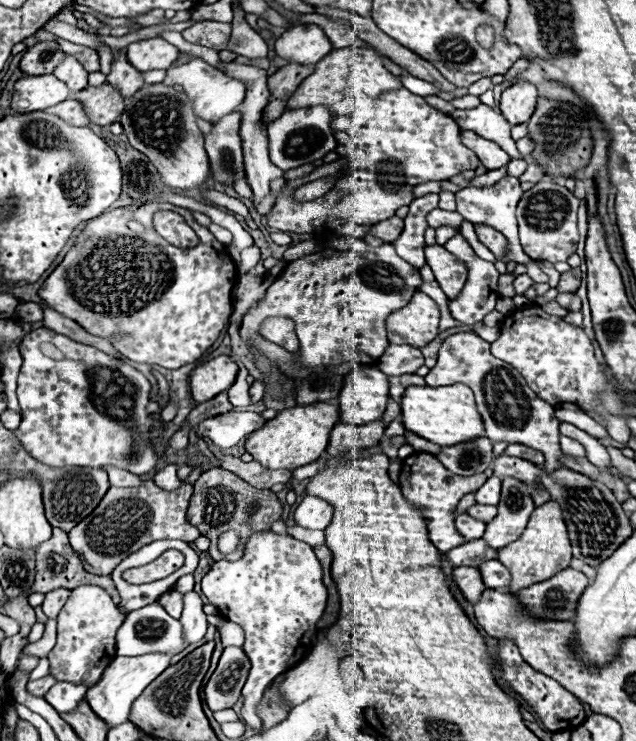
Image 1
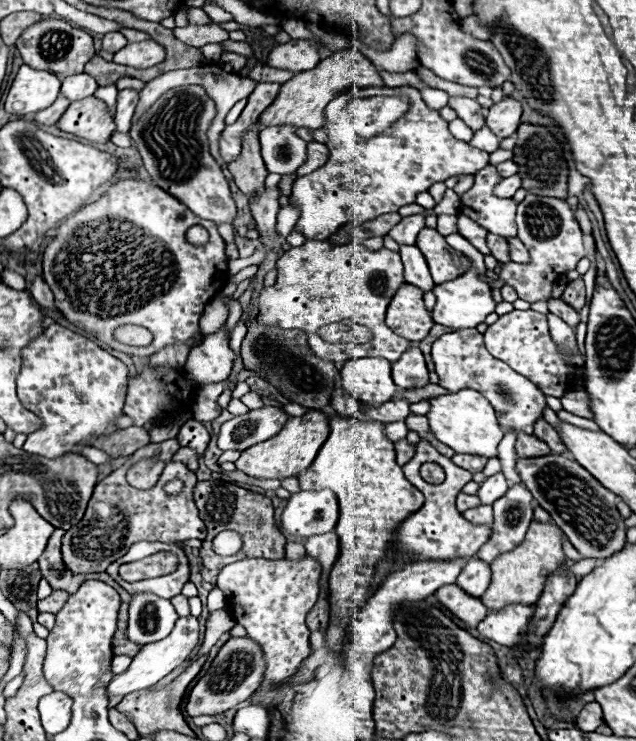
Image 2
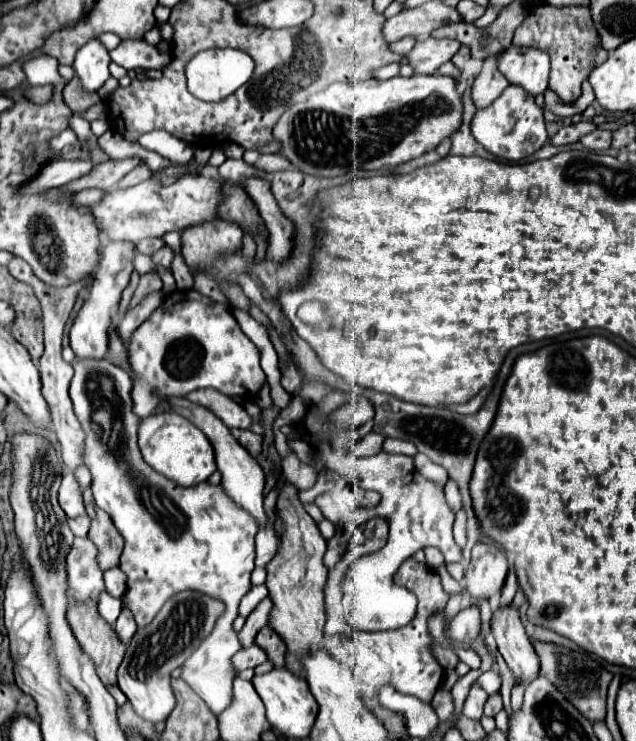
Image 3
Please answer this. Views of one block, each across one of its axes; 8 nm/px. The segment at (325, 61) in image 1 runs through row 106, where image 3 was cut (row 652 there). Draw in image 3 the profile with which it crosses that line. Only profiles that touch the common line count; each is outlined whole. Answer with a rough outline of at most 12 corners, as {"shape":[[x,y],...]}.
{"shape":[[282,478],[284,530],[266,564],[268,626],[286,668],[320,648],[352,662],[356,640],[324,632],[326,540]]}

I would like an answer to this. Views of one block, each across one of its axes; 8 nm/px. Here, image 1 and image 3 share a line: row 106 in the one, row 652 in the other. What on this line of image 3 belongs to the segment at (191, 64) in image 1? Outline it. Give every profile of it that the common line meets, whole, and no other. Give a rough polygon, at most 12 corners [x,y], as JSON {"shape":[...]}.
{"shape":[[74,360],[96,504],[124,536],[122,604],[180,590],[226,604],[182,680],[220,714],[258,522],[138,448],[132,378]]}

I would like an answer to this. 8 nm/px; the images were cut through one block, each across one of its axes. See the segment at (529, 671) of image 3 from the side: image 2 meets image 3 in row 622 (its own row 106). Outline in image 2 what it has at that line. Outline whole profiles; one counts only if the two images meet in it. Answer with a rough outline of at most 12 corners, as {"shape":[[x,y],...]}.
{"shape":[[514,98],[496,102],[486,116],[490,130],[512,136],[522,116]]}

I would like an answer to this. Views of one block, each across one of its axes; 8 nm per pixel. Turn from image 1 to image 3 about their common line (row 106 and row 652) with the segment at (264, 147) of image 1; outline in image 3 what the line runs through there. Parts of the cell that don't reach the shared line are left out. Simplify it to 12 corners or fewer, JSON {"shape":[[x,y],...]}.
{"shape":[[242,648],[232,656],[232,666],[238,672],[256,668],[266,662],[262,648]]}

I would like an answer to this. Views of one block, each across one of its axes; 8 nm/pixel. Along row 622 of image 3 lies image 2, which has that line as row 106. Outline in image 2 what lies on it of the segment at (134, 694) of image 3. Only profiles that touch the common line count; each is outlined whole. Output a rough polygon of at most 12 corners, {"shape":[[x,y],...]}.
{"shape":[[174,88],[132,122],[154,184],[212,222],[232,222],[210,156],[216,106]]}

